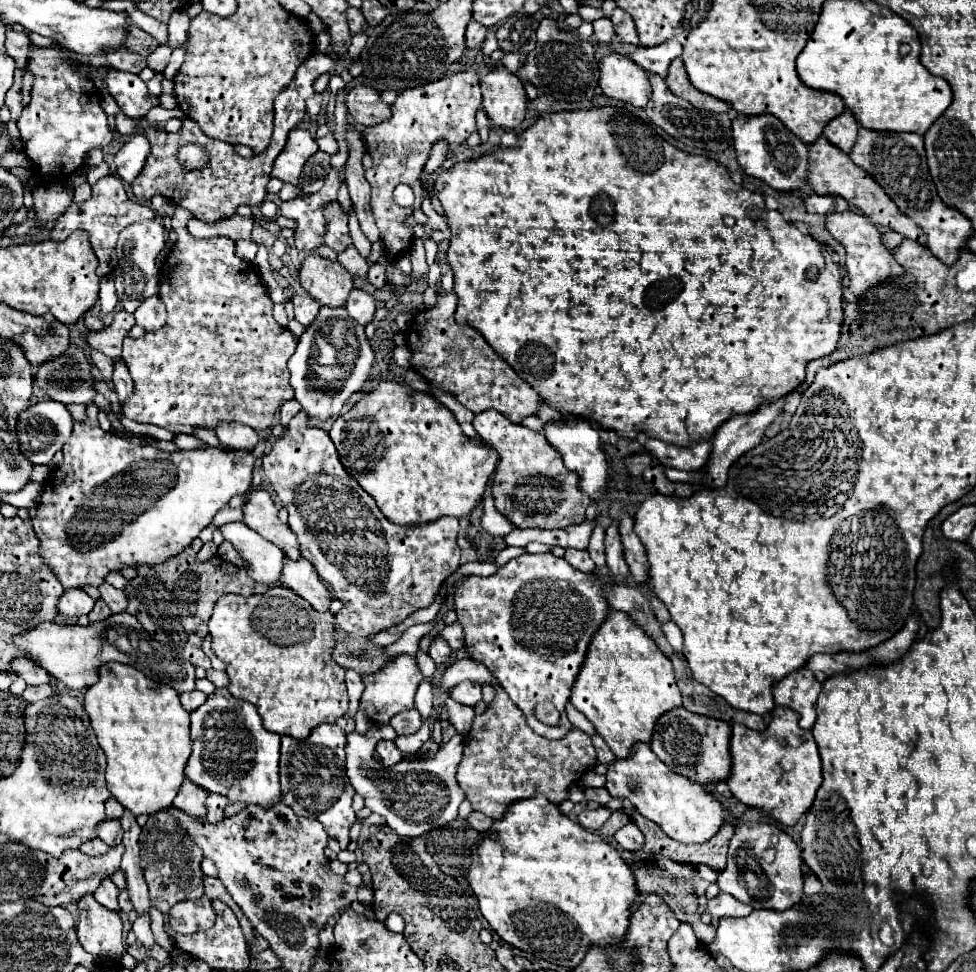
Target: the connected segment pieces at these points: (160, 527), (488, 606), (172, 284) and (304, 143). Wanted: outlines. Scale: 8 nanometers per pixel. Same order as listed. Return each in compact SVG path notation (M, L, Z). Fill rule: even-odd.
M88 402L86 404L88 408L88 414L82 422L74 422L74 428L72 428L72 438L68 438L68 442L64 444L62 448L62 454L64 454L64 460L60 466L56 466L48 480L44 482L44 492L42 492L42 498L38 502L38 508L36 508L36 516L32 518L32 526L34 526L34 532L40 540L40 556L42 556L42 562L56 574L56 578L60 580L60 584L64 586L64 590L68 588L84 588L84 586L100 586L100 582L104 582L106 574L108 572L120 572L124 566L140 566L140 564L148 564L148 566L156 566L160 562L166 562L166 558L172 558L176 554L180 554L180 550L188 548L192 544L194 538L198 538L200 530L204 530L206 526L212 524L212 518L214 514L224 508L232 496L236 494L246 494L252 486L252 468L254 468L254 456L252 452L248 450L226 450L226 448L204 448L204 450L190 450L190 452L174 452L174 454L166 454L162 450L158 450L156 446L138 446L138 444L132 444L128 438L124 436L116 436L112 432L102 432L102 428L98 426L98 420L96 420L96 404L94 402Z
M522 554L500 566L496 574L488 578L470 576L454 590L454 608L464 628L464 646L470 658L482 662L500 680L500 686L508 692L512 702L526 714L528 726L548 740L560 740L572 730L572 724L566 718L566 702L576 682L576 674L584 664L588 642L592 642L592 634L596 634L612 610L604 596L604 588L616 584L618 582L610 574L580 572L554 554ZM538 702L552 702L560 710L560 726L546 726L534 716L534 706Z
M176 206L176 214L172 218L172 228L178 236L176 244L172 246L168 258L166 258L166 264L162 268L162 286L160 286L160 298L164 300L166 304L166 310L168 310L168 320L164 324L164 328L160 330L154 330L154 332L146 332L142 338L136 338L136 340L126 340L124 338L124 350L122 350L122 356L124 356L124 362L128 366L128 372L132 376L132 382L134 382L134 394L132 398L128 398L128 402L122 404L122 414L134 422L140 422L140 424L154 424L154 426L162 426L162 428L168 428L176 434L194 434L196 428L206 428L206 430L214 430L220 422L240 422L240 424L246 424L250 428L254 428L256 432L264 432L272 426L272 420L274 420L274 414L276 410L290 398L294 398L292 394L292 388L290 388L290 378L288 378L288 358L294 354L294 348L296 348L296 342L298 338L282 328L274 318L272 318L272 300L268 296L268 290L264 286L264 282L260 280L258 276L258 270L256 266L252 266L250 262L244 262L240 258L234 256L234 242L226 236L214 236L214 238L194 238L188 230L186 230L186 222L192 218L192 214L188 210L184 210L182 206Z
M294 128L292 134L288 134L288 142L284 150L274 162L272 178L278 178L288 184L298 184L298 176L302 172L304 162L316 152L318 152L318 144L310 136L310 132L302 128Z

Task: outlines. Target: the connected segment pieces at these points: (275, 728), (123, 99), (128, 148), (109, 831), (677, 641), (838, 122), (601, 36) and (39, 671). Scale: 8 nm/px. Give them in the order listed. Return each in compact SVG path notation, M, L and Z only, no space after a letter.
M276 586L270 588L266 594L256 594L250 598L224 594L214 606L208 628L212 634L212 650L226 664L226 674L230 676L228 692L240 700L254 704L264 720L266 730L280 736L304 740L316 726L324 722L334 724L336 718L346 714L346 672L330 656L330 650L334 646L334 614L316 612L304 598L300 598L292 590Z
M110 70L106 76L106 84L108 84L108 92L122 108L122 112L134 120L144 118L150 108L160 103L159 96L150 94L146 84L134 74Z
M134 134L114 156L116 174L124 182L132 182L142 170L148 152L150 148L148 148L148 140L144 138L144 134Z
M104 820L104 822L96 828L96 834L98 834L98 838L100 838L102 842L106 842L108 846L120 844L120 842L122 842L122 838L120 838L120 834L122 834L122 830L120 830L120 820Z
M668 620L668 622L662 624L662 632L664 632L666 640L674 646L674 650L682 652L682 632L680 632L680 628L672 620Z
M846 110L840 116L836 116L832 122L828 122L828 126L824 128L824 138L830 144L838 146L842 152L850 154L856 142L856 130L858 130L856 118L852 118L852 114Z
M600 18L600 20L594 20L592 22L594 26L594 36L600 40L600 42L610 42L612 36L614 36L614 26L608 18Z
M18 660L14 668L16 668L18 676L22 676L26 680L27 685L38 686L44 684L44 682L50 682L50 674L44 668L32 666L26 660Z

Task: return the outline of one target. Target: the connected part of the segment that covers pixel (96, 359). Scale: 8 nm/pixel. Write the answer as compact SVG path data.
M92 350L92 354L90 354L90 358L92 358L92 364L102 372L102 376L104 376L104 380L108 382L110 378L112 378L112 370L114 370L114 360L112 358L108 358L108 356L104 356L104 354L100 354L100 352L96 352L96 350Z

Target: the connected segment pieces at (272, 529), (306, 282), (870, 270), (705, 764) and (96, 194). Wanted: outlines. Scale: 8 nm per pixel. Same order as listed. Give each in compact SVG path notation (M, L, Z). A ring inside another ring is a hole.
M264 490L250 492L250 500L242 506L244 510L244 524L255 530L266 540L280 550L284 550L292 560L300 558L300 544L296 534L292 534L290 526L280 522L278 508L272 500L272 496Z
M316 254L306 256L300 270L300 286L320 302L320 306L338 308L348 300L352 286L352 276L340 266L340 262L324 260Z
M852 210L842 212L842 214L828 214L826 228L832 234L832 238L846 248L846 268L848 268L848 276L850 276L848 288L856 296L862 296L864 292L868 292L870 288L876 288L878 284L886 282L888 278L904 276L904 268L894 260L892 252L884 248L878 228L866 216L856 214Z
M676 708L676 710L666 712L658 720L650 748L670 770L686 776L694 784L704 786L704 784L714 784L728 778L728 770L732 768L730 764L732 758L728 750L730 734L732 730L728 722L692 714L684 708Z
M104 176L102 180L98 180L92 186L90 200L82 202L80 206L82 206L80 210L84 210L86 216L92 216L92 222L94 222L104 214L116 216L116 218L128 216L134 202L126 196L126 190L124 190L124 184L120 178Z

